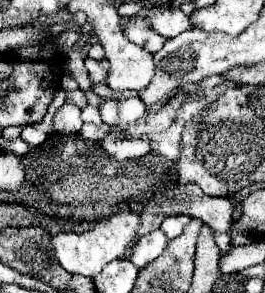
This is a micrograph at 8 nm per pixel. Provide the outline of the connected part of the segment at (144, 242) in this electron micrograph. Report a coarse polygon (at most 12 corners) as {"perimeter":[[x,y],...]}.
{"perimeter":[[162,230],[138,240],[130,262],[138,268],[156,260],[168,244]]}

